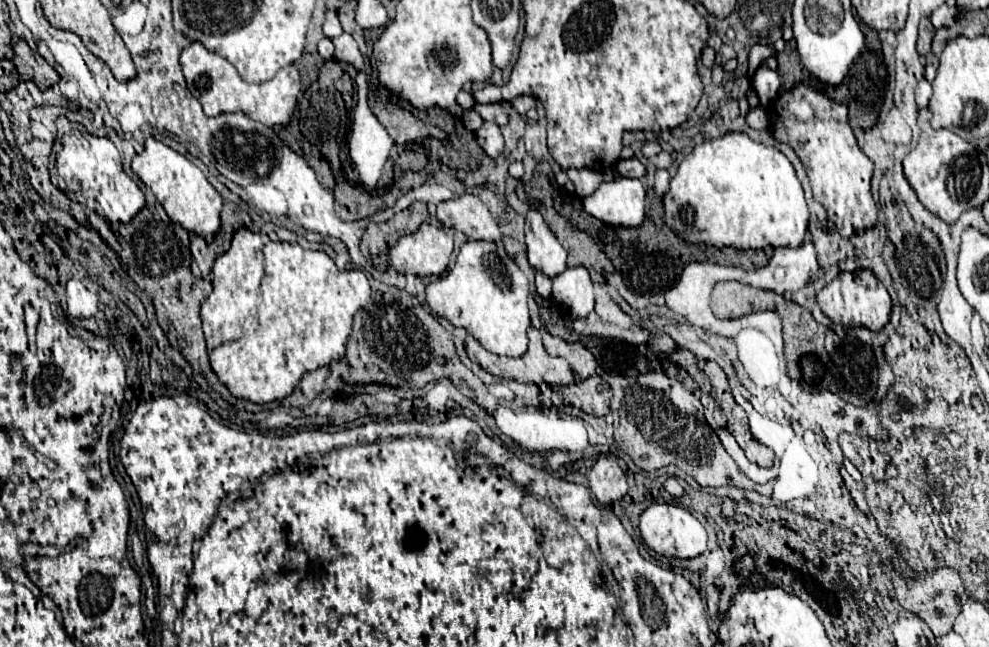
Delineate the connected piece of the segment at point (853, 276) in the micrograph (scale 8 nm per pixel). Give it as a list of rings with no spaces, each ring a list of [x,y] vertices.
[[[859,269],[853,273],[841,273],[835,281],[825,285],[817,293],[817,301],[823,313],[837,325],[843,327],[867,327],[871,331],[881,331],[889,323],[891,315],[891,299],[885,285],[867,269]]]

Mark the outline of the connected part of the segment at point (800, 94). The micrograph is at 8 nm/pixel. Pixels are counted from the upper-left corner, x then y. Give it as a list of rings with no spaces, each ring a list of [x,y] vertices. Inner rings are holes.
[[[797,85],[791,91],[785,91],[779,97],[779,105],[783,109],[787,143],[805,165],[813,187],[813,197],[827,209],[839,233],[849,237],[849,229],[855,233],[875,227],[877,205],[869,187],[873,163],[857,145],[853,129],[847,121],[847,107],[831,101],[815,89],[809,89],[807,85]]]

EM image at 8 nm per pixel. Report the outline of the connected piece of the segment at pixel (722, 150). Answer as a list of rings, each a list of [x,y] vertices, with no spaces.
[[[727,133],[719,139],[711,139],[711,141],[705,141],[701,145],[695,145],[695,149],[681,161],[677,175],[671,179],[671,189],[663,197],[663,205],[665,205],[665,213],[667,213],[665,223],[669,225],[669,229],[673,233],[681,235],[683,241],[687,241],[687,243],[705,243],[705,245],[715,245],[715,247],[733,247],[733,249],[799,247],[805,241],[807,221],[809,221],[809,209],[807,209],[807,203],[805,203],[805,197],[803,197],[803,187],[801,187],[801,181],[795,175],[795,169],[793,169],[791,161],[777,147],[765,147],[763,143],[753,141],[745,133]]]

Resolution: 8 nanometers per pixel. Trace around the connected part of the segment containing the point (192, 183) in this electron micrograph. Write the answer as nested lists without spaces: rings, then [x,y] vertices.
[[[149,137],[145,141],[143,153],[135,155],[131,169],[155,193],[157,201],[163,205],[171,221],[181,223],[187,231],[203,237],[207,243],[213,241],[215,233],[219,231],[219,213],[223,207],[223,199],[197,165],[193,165],[171,147],[163,145],[161,141]]]

